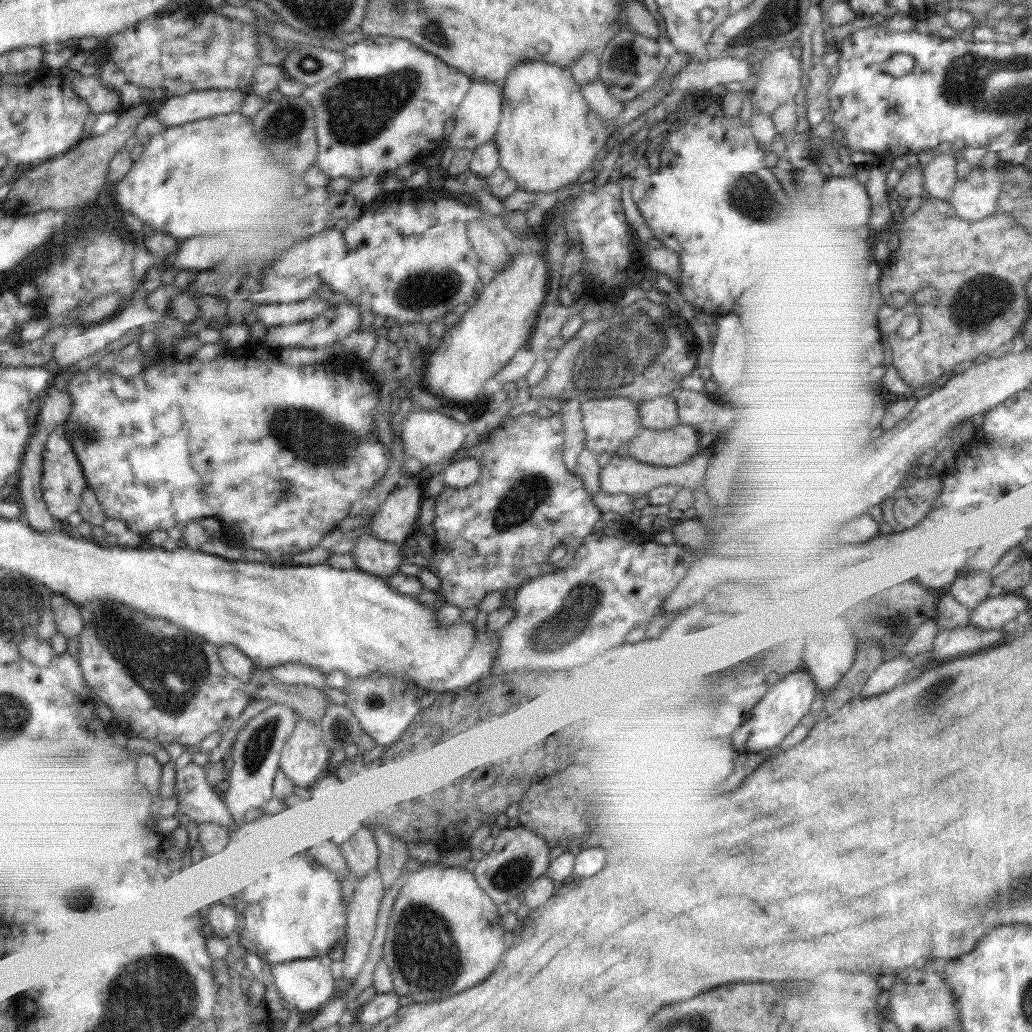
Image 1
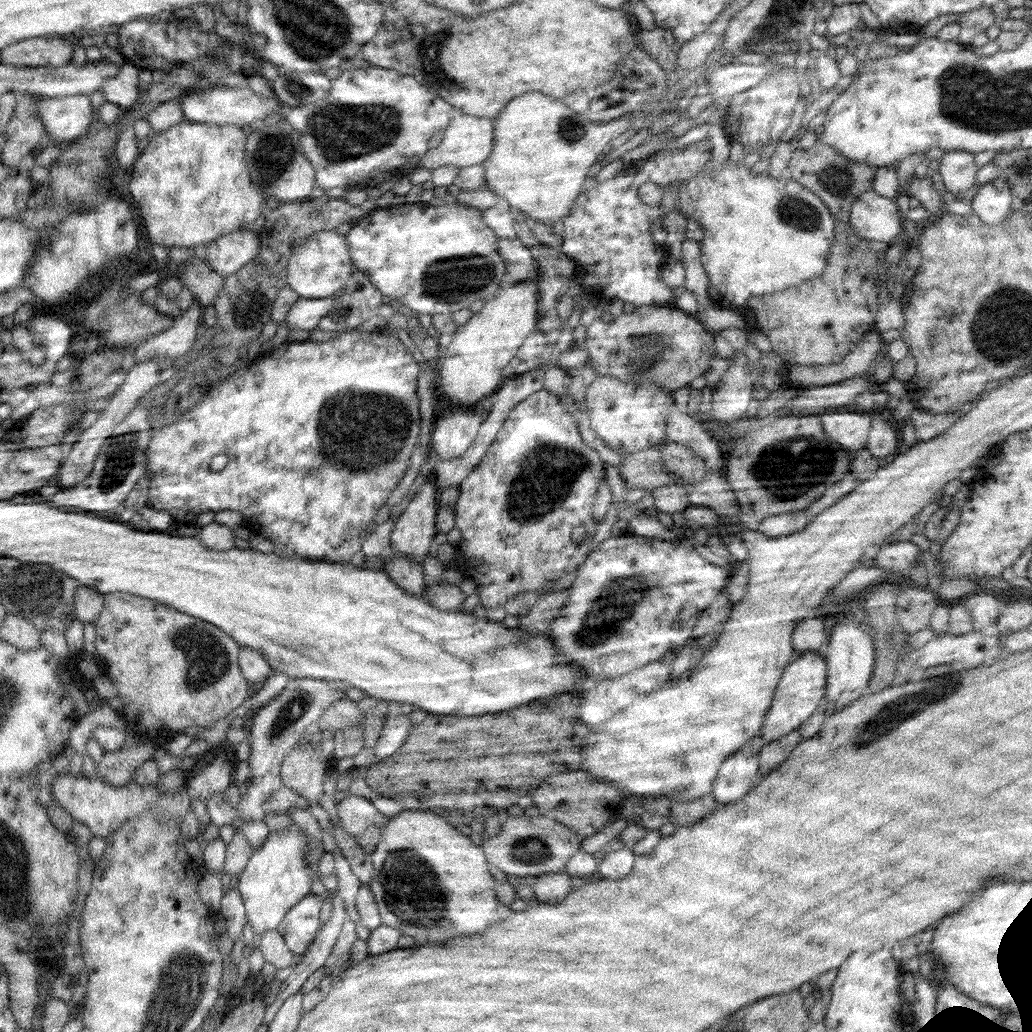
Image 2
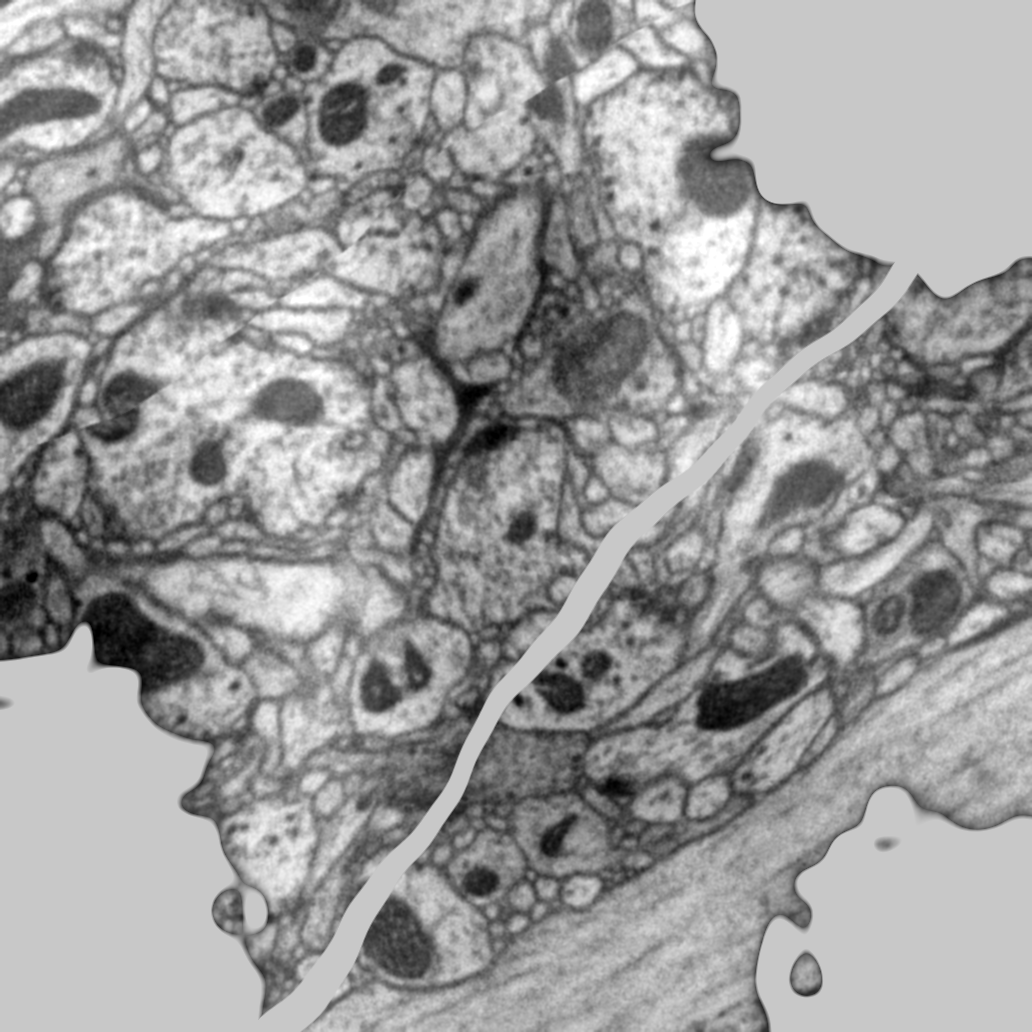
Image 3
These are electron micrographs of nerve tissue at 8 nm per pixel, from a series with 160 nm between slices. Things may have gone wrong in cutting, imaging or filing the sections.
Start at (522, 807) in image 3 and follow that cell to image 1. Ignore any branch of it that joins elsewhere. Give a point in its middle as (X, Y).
(565, 808)

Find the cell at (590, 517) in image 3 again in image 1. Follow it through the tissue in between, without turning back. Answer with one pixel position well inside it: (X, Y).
(623, 475)

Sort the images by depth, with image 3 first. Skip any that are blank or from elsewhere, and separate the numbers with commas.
3, 1, 2

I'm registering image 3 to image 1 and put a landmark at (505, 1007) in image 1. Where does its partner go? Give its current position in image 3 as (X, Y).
(481, 1006)

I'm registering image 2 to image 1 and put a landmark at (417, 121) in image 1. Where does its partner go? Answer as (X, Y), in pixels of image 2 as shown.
(395, 148)

